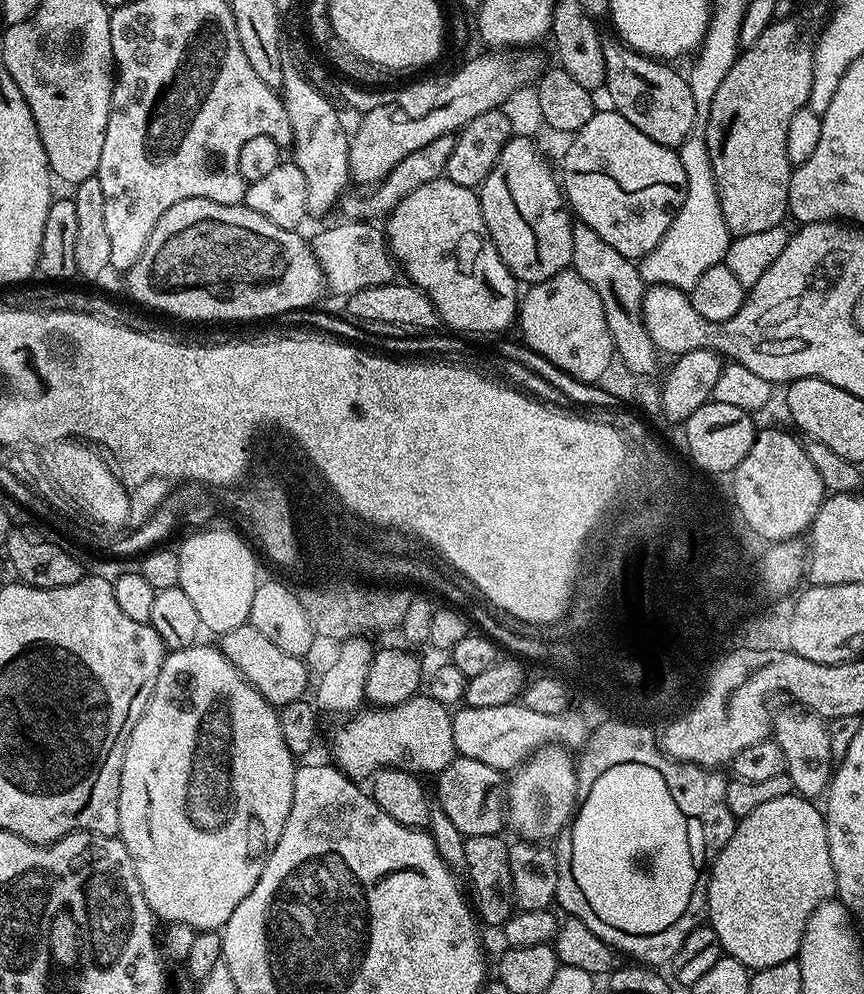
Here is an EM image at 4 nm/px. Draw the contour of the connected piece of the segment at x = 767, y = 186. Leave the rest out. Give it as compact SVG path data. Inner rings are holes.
M812 4L797 16L777 19L769 24L766 30L762 30L758 42L747 45L737 55L734 66L730 66L726 78L722 78L722 86L718 86L718 94L714 94L714 106L710 106L706 126L706 146L710 150L710 166L714 166L722 218L726 218L726 226L733 237L758 234L761 230L778 228L785 223L788 187L794 167L786 154L786 130L790 130L790 118L794 118L796 111L805 107L810 98L816 45L829 16L829 9Z

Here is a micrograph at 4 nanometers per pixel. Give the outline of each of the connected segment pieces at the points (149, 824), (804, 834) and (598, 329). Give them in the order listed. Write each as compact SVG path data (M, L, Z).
M197 642L191 648L177 648L165 655L158 682L154 682L154 694L150 694L150 702L146 710L142 710L142 718L134 722L130 738L126 738L118 798L119 838L134 862L138 882L142 882L142 894L146 894L146 902L157 921L166 920L169 925L185 923L195 930L223 929L238 902L242 902L242 898L246 898L246 894L258 886L258 878L262 878L262 870L274 846L278 846L278 838L282 838L286 818L290 818L290 802L294 802L294 774L297 767L297 757L292 755L290 746L286 746L282 738L277 705L266 702L266 698L262 698L262 694L258 694L248 679L224 657L219 647L207 648L204 642Z
M799 794L770 798L750 814L739 817L726 846L712 861L708 874L707 923L718 934L721 949L750 970L778 966L800 953L806 922L822 902L836 896L836 875L830 862L828 826L823 811Z
M565 270L554 274L554 278L546 278L531 285L527 291L518 300L518 329L520 328L523 342L549 359L554 366L583 383L596 384L603 381L612 360L614 364L616 347L612 341L610 326L606 326L606 310L602 310L602 298L598 298L594 286L590 286L590 282L586 282L586 278L582 278L574 270Z

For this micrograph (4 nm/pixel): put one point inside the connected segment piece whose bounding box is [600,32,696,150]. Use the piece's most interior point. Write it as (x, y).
(653, 97)

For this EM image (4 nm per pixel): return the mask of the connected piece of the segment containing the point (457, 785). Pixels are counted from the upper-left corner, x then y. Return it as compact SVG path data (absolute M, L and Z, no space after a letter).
M457 755L450 766L446 766L446 770L438 773L435 780L434 796L438 805L465 838L478 834L494 836L501 831L500 827L505 827L506 780L502 773L494 770L494 766Z

